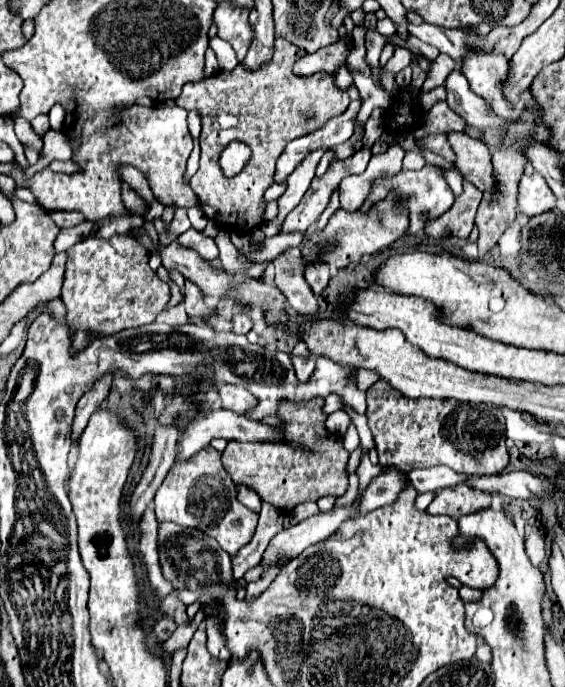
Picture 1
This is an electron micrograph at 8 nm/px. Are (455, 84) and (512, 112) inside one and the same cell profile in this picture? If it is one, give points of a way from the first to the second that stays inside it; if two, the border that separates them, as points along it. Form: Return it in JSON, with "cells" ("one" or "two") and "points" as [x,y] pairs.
{"cells":"two","points":[[459,67],[459,69],[464,73],[465,79],[468,79],[468,82],[470,83],[472,90],[478,96],[481,96],[486,100]]}

